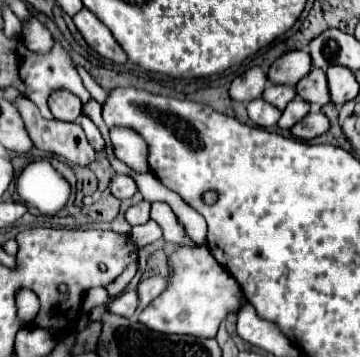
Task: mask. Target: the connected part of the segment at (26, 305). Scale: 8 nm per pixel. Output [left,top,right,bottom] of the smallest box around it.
[16,289,40,321]

